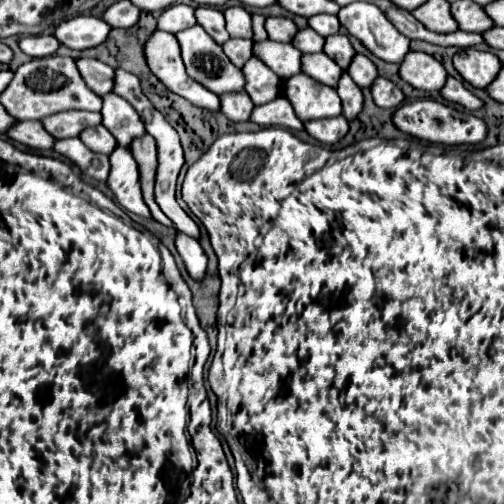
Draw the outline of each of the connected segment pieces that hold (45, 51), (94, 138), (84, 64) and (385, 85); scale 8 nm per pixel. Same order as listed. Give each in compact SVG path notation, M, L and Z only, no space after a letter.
M24 36L20 40L20 50L30 58L52 56L60 48L60 42L54 36Z
M100 124L100 126L94 126L94 128L86 128L82 134L80 134L80 140L92 150L92 152L100 152L100 154L112 154L114 148L118 146L116 144L116 138Z
M82 58L76 60L80 74L84 76L84 82L88 84L88 88L92 88L96 94L104 96L110 94L114 90L114 68L110 68L108 64L100 62L100 60L92 60L92 58Z
M388 78L376 80L376 84L372 86L372 96L380 108L392 108L392 110L398 108L400 104L404 104L404 100L406 100L404 92Z

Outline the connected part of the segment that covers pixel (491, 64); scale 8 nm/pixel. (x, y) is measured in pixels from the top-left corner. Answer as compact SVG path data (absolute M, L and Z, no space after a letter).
M466 48L454 54L454 68L474 88L486 88L498 76L502 62L492 52L480 52L476 48Z

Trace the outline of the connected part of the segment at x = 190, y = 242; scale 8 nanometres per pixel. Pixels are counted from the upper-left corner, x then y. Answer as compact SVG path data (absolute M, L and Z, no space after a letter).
M178 232L178 236L176 236L176 250L178 250L178 254L184 260L188 274L194 280L202 280L204 278L204 270L208 268L208 256L204 254L202 246L198 244L198 240Z

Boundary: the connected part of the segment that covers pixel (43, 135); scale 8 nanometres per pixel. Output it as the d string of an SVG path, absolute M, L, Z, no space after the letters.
M36 120L16 122L14 128L8 132L8 136L38 150L52 150L56 144L56 138L42 128L42 122L36 122Z

